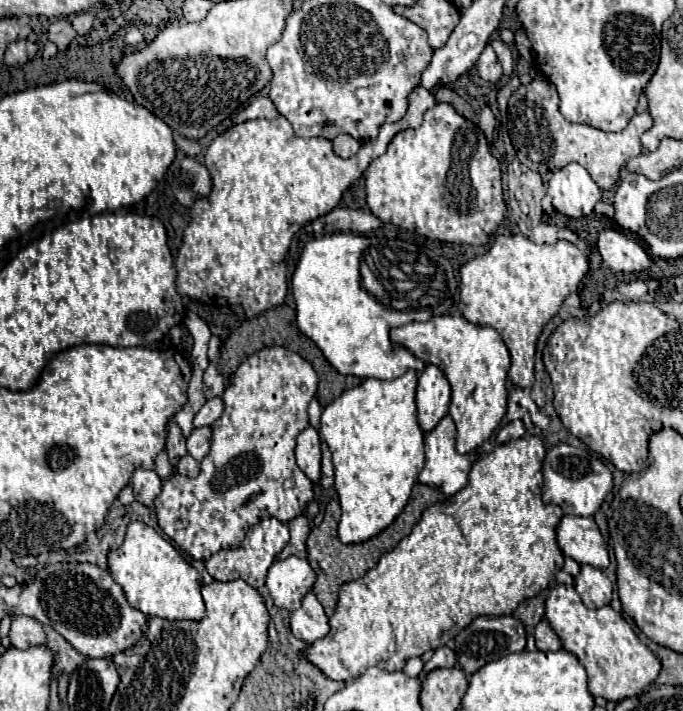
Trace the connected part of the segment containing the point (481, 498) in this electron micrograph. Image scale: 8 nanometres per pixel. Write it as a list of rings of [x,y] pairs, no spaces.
[[[523,436],[523,438],[517,438],[513,442],[505,442],[505,444],[497,446],[493,452],[481,456],[469,472],[469,484],[465,486],[465,490],[459,490],[455,498],[449,498],[445,502],[437,502],[437,504],[429,506],[425,510],[425,514],[421,516],[421,520],[417,522],[417,526],[413,528],[413,532],[407,538],[403,538],[395,550],[385,554],[379,560],[379,564],[367,572],[365,578],[359,578],[359,580],[353,580],[353,582],[341,586],[339,606],[329,620],[331,632],[323,640],[309,644],[307,660],[311,664],[315,664],[317,668],[321,668],[325,672],[325,676],[331,680],[357,678],[361,672],[367,670],[367,666],[381,666],[385,670],[401,670],[409,658],[421,656],[427,650],[437,650],[437,648],[449,644],[457,632],[461,632],[465,626],[469,626],[469,622],[473,622],[473,618],[477,618],[481,614],[491,614],[491,616],[511,614],[523,598],[531,598],[531,596],[547,590],[551,580],[555,580],[555,574],[563,568],[563,552],[557,546],[557,532],[555,532],[559,520],[563,516],[563,510],[561,510],[561,506],[547,504],[541,498],[541,490],[543,490],[541,468],[543,468],[545,454],[547,454],[547,440],[543,436]]]

